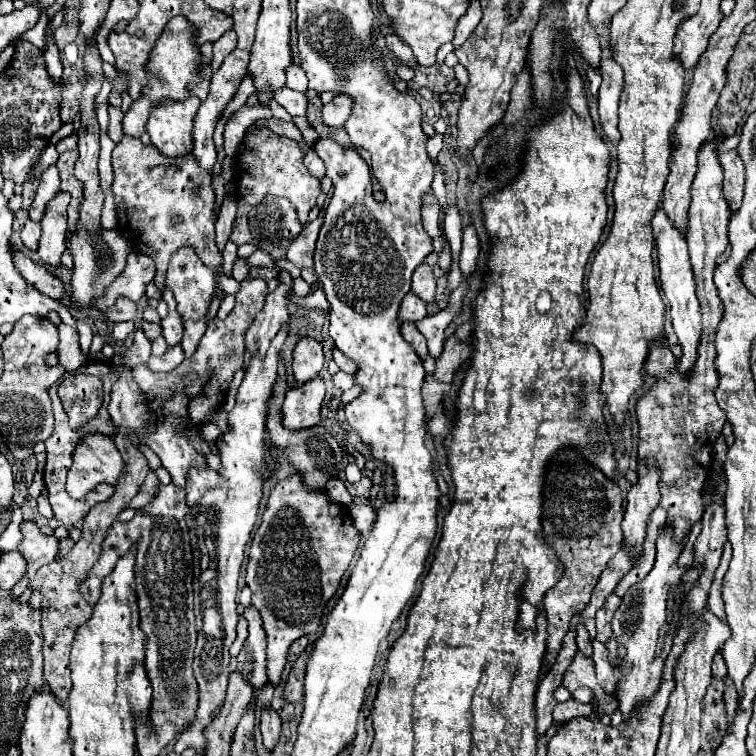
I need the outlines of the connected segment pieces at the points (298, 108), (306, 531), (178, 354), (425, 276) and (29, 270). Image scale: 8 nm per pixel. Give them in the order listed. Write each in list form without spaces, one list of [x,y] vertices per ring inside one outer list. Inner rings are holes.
[[[280,89],[276,91],[276,103],[282,105],[292,117],[296,115],[306,115],[306,105],[308,105],[308,99],[304,93],[300,91],[294,91],[294,89]]]
[[[300,473],[288,475],[284,481],[278,481],[270,493],[266,511],[262,515],[262,523],[250,545],[250,561],[246,567],[246,585],[252,589],[252,605],[262,615],[262,627],[268,639],[268,681],[270,685],[278,685],[288,647],[302,635],[318,633],[322,625],[322,615],[326,603],[336,595],[346,569],[358,549],[360,531],[354,527],[348,507],[334,503],[324,491],[304,487],[304,479]]]
[[[176,345],[176,347],[170,347],[162,357],[152,355],[146,365],[150,371],[172,371],[182,363],[182,359],[184,359],[184,351],[180,345]]]
[[[422,263],[412,277],[412,293],[418,295],[426,305],[436,305],[436,279],[432,267]]]
[[[12,251],[12,253],[14,253],[16,267],[22,271],[24,279],[28,283],[32,283],[40,293],[44,293],[52,299],[62,299],[64,297],[64,283],[60,279],[56,279],[54,275],[50,275],[44,265],[34,263],[30,257],[26,257],[20,251]]]

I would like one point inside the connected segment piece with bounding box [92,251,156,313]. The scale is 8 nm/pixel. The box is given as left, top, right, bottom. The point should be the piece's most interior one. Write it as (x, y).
(139, 271)

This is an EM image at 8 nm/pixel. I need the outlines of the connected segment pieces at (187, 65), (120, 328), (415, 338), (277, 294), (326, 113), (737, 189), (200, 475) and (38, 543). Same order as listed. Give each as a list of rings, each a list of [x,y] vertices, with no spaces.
[[[174,17],[168,27],[164,29],[164,33],[160,35],[152,55],[150,55],[150,61],[148,61],[148,77],[150,77],[150,85],[148,89],[142,93],[142,97],[138,101],[132,103],[130,111],[124,115],[124,135],[130,135],[130,137],[140,137],[146,129],[146,121],[148,121],[148,113],[150,109],[156,105],[156,103],[162,103],[164,99],[174,99],[174,101],[182,101],[182,99],[188,99],[192,95],[196,95],[200,101],[206,99],[208,95],[208,85],[210,85],[210,79],[212,79],[212,69],[206,67],[206,69],[200,69],[200,51],[194,43],[196,39],[196,29],[184,19],[184,17]]]
[[[133,321],[115,323],[111,334],[111,341],[124,341],[130,334],[134,333],[135,330],[136,328]]]
[[[404,323],[402,325],[402,337],[412,345],[412,349],[416,351],[416,355],[424,361],[424,359],[428,359],[428,347],[426,347],[426,339],[424,339],[424,335],[416,329],[416,325],[414,323]]]
[[[282,269],[278,273],[278,281],[280,285],[266,295],[262,311],[258,311],[250,329],[246,331],[246,349],[250,351],[250,355],[256,355],[256,351],[266,351],[268,343],[274,339],[282,323],[290,319],[288,295],[292,291],[292,275]]]
[[[336,95],[332,103],[324,105],[322,109],[322,119],[326,125],[330,127],[342,127],[346,123],[346,119],[350,117],[354,107],[354,101],[346,95]]]
[[[736,149],[724,153],[720,163],[724,167],[724,197],[728,199],[730,209],[738,211],[744,195],[744,163]]]
[[[208,467],[188,471],[188,477],[186,477],[186,501],[188,501],[188,505],[196,503],[196,499],[200,499],[200,495],[204,495],[204,491],[208,487],[214,487],[216,483],[220,483],[220,475]]]
[[[26,521],[20,525],[24,541],[18,545],[18,551],[28,559],[28,575],[19,581],[10,594],[14,598],[19,598],[28,587],[28,581],[32,579],[32,573],[40,569],[42,565],[48,565],[56,559],[60,551],[60,541],[54,535],[44,535],[34,521]]]

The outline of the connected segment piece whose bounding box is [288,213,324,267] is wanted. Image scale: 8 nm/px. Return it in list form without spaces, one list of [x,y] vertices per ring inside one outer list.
[[[320,213],[318,219],[304,225],[300,235],[288,247],[288,261],[300,267],[312,267],[312,255],[314,255],[314,247],[316,247],[322,221],[324,221],[324,213]]]

